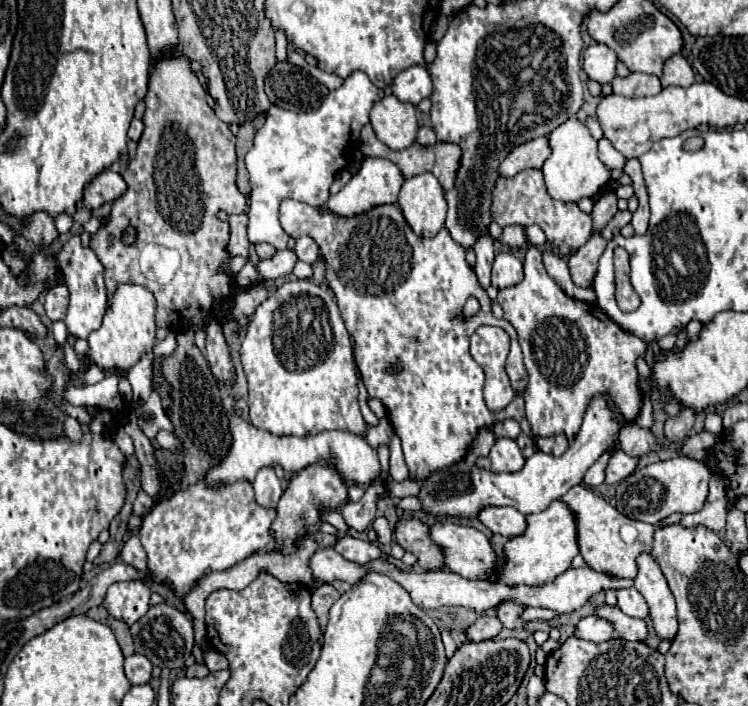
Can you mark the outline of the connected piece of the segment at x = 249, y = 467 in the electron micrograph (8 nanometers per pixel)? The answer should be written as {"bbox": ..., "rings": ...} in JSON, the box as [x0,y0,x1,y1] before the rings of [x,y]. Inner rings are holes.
{"bbox":[208,414,380,486],"rings":[[[238,414],[230,416],[230,432],[232,432],[232,448],[228,456],[222,460],[220,466],[212,468],[208,476],[210,486],[220,486],[224,482],[236,482],[236,480],[248,480],[252,482],[256,472],[264,466],[280,464],[286,472],[298,472],[306,468],[308,464],[316,464],[320,460],[332,464],[346,482],[358,482],[358,484],[370,484],[380,476],[380,462],[376,450],[362,438],[350,432],[320,432],[316,436],[274,436],[266,430],[260,430],[248,422],[244,422]]]}

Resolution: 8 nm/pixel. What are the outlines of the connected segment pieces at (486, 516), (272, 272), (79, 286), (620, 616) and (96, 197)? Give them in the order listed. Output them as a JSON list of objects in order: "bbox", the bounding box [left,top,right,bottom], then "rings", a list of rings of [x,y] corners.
[{"bbox":[478,506,526,538],"rings":[[[488,506],[488,508],[482,508],[478,518],[486,528],[506,538],[520,536],[526,530],[526,516],[520,514],[516,508]]]},{"bbox":[256,250,298,280],"rings":[[[280,250],[280,252],[276,252],[274,258],[260,260],[256,268],[258,268],[258,272],[260,272],[262,278],[274,280],[274,278],[290,274],[292,268],[294,268],[294,264],[296,264],[296,260],[298,260],[298,256],[296,256],[294,250]]]},{"bbox":[58,236,106,338],"rings":[[[70,236],[70,240],[62,246],[58,254],[58,264],[62,268],[64,284],[70,290],[70,306],[66,314],[66,326],[74,338],[88,338],[90,332],[102,326],[102,316],[106,312],[106,288],[104,288],[104,266],[96,258],[90,248],[82,248],[78,236]]]},{"bbox":[594,604,648,642],"rings":[[[600,604],[600,606],[596,606],[594,616],[606,618],[606,620],[614,626],[614,636],[616,636],[616,638],[624,638],[624,640],[640,640],[640,642],[642,642],[642,640],[646,638],[646,634],[648,634],[648,628],[646,628],[644,620],[626,616],[618,606]]]},{"bbox":[84,170,126,208],"rings":[[[104,170],[100,176],[96,176],[84,190],[84,206],[86,208],[100,208],[102,204],[112,204],[116,198],[120,198],[126,192],[126,182],[120,174],[112,170]]]}]

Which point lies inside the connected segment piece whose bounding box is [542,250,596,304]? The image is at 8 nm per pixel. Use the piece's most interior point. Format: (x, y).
(556, 266)

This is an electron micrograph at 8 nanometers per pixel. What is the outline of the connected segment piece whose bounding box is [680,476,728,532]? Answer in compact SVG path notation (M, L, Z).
M712 476L710 478L710 492L708 492L708 498L706 498L706 504L700 512L694 512L694 514L686 514L682 516L680 524L686 526L686 528L692 528L692 526L706 526L714 532L720 532L724 530L726 526L726 506L728 506L728 500L726 500L726 480L720 478L720 476Z

